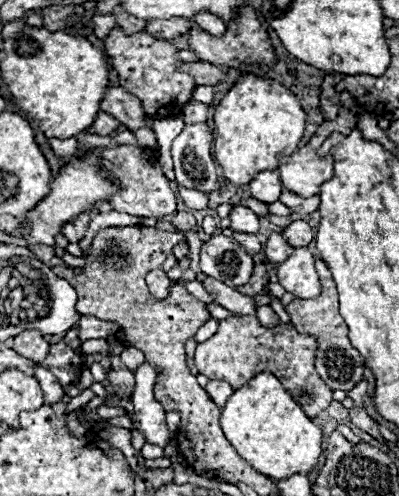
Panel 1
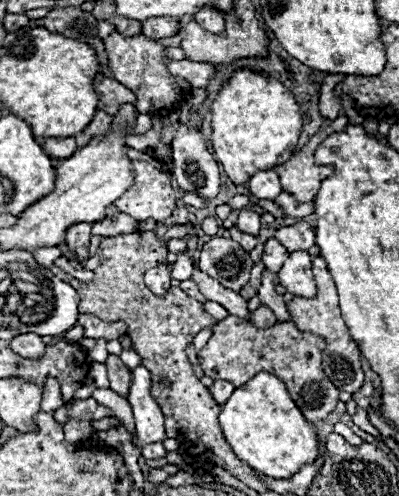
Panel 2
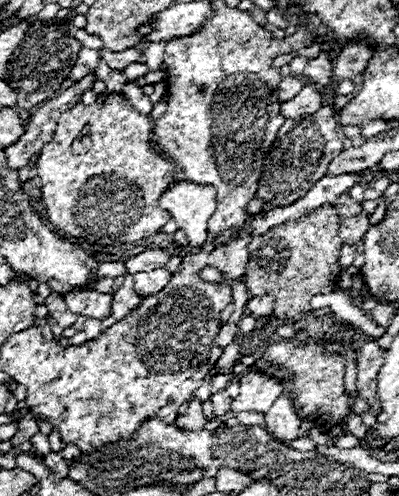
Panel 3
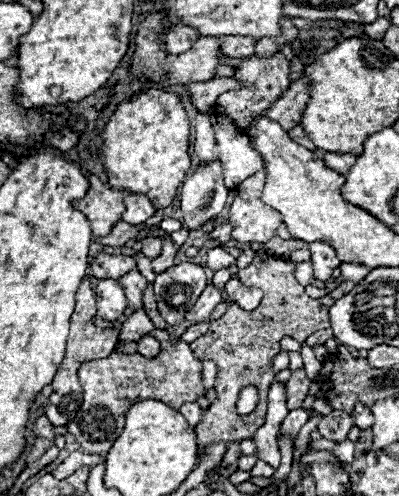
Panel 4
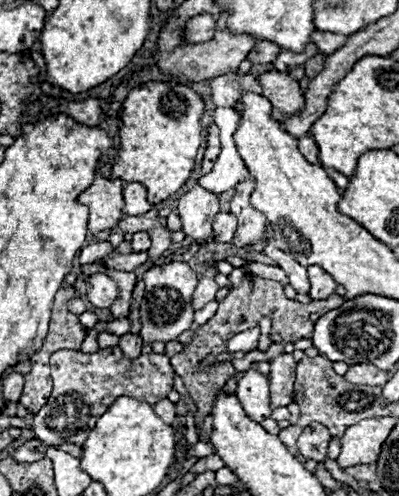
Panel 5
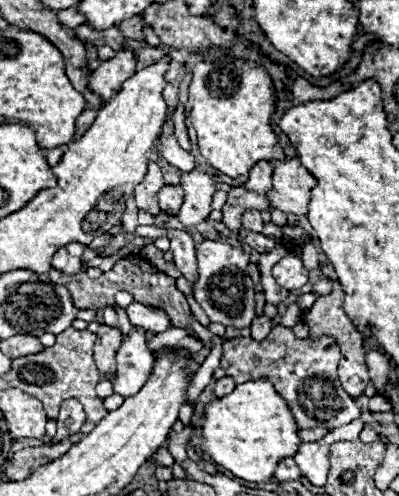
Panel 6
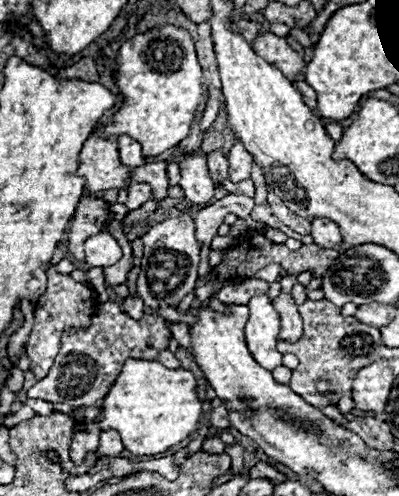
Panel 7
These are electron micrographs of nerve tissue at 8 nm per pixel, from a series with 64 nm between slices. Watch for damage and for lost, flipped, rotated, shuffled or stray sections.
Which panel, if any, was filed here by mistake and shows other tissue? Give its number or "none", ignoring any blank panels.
3

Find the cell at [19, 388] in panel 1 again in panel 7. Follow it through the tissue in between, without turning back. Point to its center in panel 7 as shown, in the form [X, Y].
[372, 385]

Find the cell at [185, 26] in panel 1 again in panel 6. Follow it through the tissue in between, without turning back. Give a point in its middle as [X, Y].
[131, 29]

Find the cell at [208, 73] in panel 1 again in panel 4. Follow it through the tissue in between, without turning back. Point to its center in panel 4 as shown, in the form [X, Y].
[204, 96]

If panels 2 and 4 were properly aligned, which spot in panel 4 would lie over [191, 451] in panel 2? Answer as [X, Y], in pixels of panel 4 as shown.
[226, 472]

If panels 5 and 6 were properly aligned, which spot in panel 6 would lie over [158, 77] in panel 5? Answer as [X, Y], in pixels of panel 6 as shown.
[242, 56]

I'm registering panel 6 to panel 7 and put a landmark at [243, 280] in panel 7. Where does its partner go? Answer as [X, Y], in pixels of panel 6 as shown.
[149, 307]

